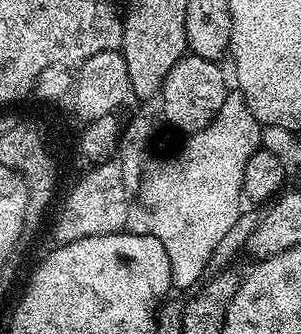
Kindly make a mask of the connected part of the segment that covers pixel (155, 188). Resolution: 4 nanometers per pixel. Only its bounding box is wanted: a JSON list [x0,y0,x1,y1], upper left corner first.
[127,92,262,291]

